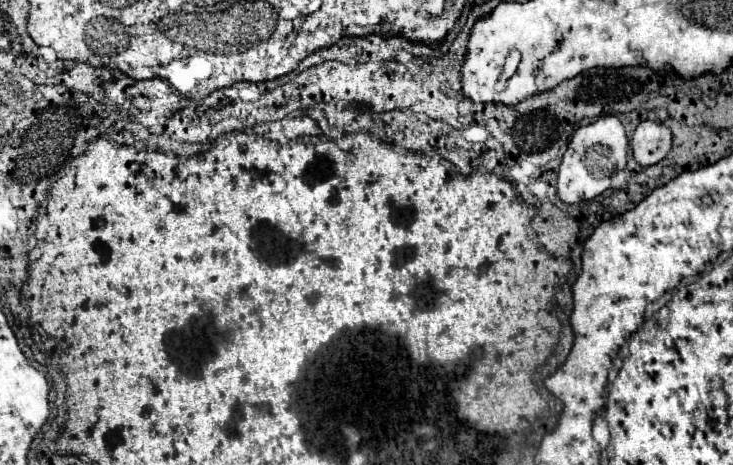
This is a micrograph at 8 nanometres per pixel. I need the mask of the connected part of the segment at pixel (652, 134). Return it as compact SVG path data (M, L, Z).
M645 120L633 132L631 148L641 166L653 166L671 150L671 132L661 122Z

